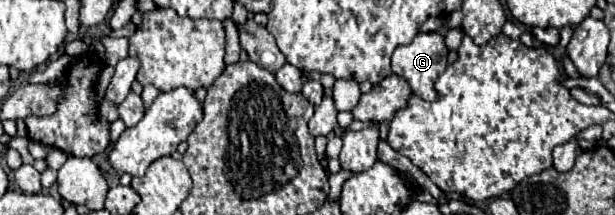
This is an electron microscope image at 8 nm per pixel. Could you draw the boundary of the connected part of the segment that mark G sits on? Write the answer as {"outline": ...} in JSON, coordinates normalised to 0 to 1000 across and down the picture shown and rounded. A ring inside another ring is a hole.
{"outline":[[[711,149],[678,158],[668,205],[646,214],[636,270],[642,344],[655,344],[675,447],[707,465],[704,391],[727,316],[724,186]]]}

